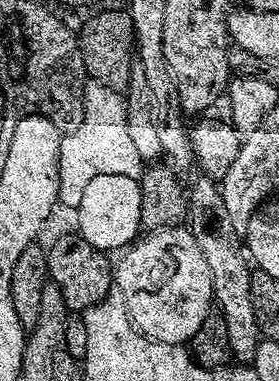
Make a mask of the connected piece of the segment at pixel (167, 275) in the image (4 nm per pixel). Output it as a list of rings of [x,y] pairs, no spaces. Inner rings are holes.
[[[186,226],[167,227],[163,231],[144,234],[138,241],[130,244],[119,257],[119,263],[117,259],[113,267],[113,283],[125,301],[127,315],[131,318],[135,330],[155,343],[190,344],[202,322],[213,311],[215,297],[213,277],[209,273],[208,263],[205,262],[205,253],[201,253],[201,245],[197,245],[190,230]]]

